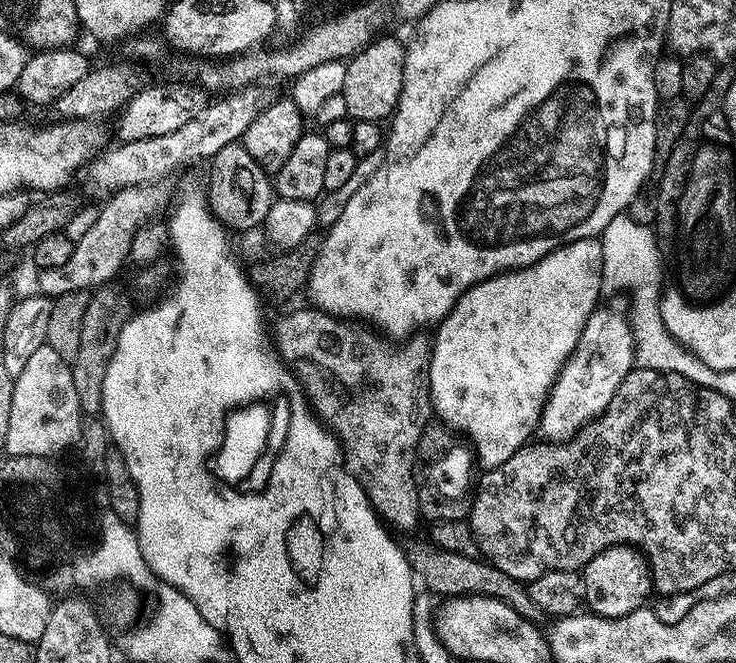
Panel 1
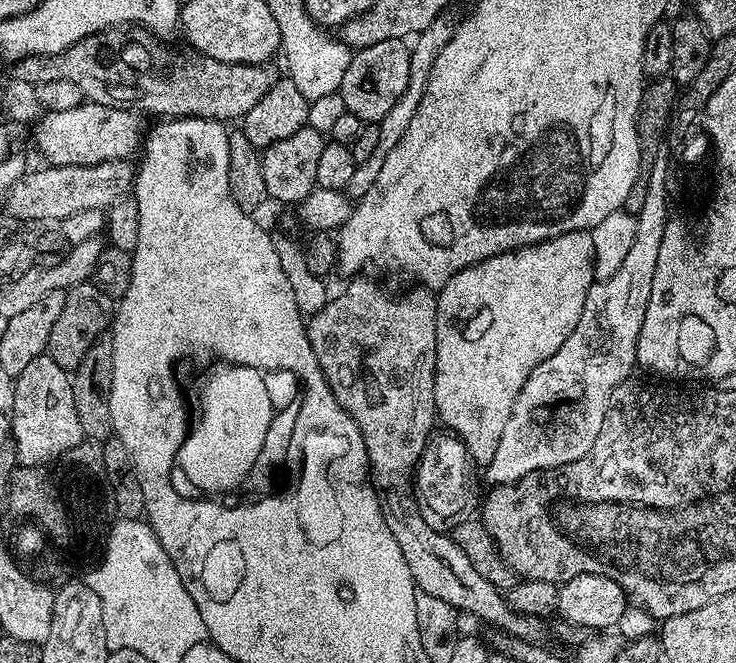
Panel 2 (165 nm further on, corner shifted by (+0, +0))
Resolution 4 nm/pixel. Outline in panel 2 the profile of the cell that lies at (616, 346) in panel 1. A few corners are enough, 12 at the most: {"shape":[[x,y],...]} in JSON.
{"shape":[[664,160],[636,237],[530,374],[489,485],[585,456],[637,367],[670,232]]}

